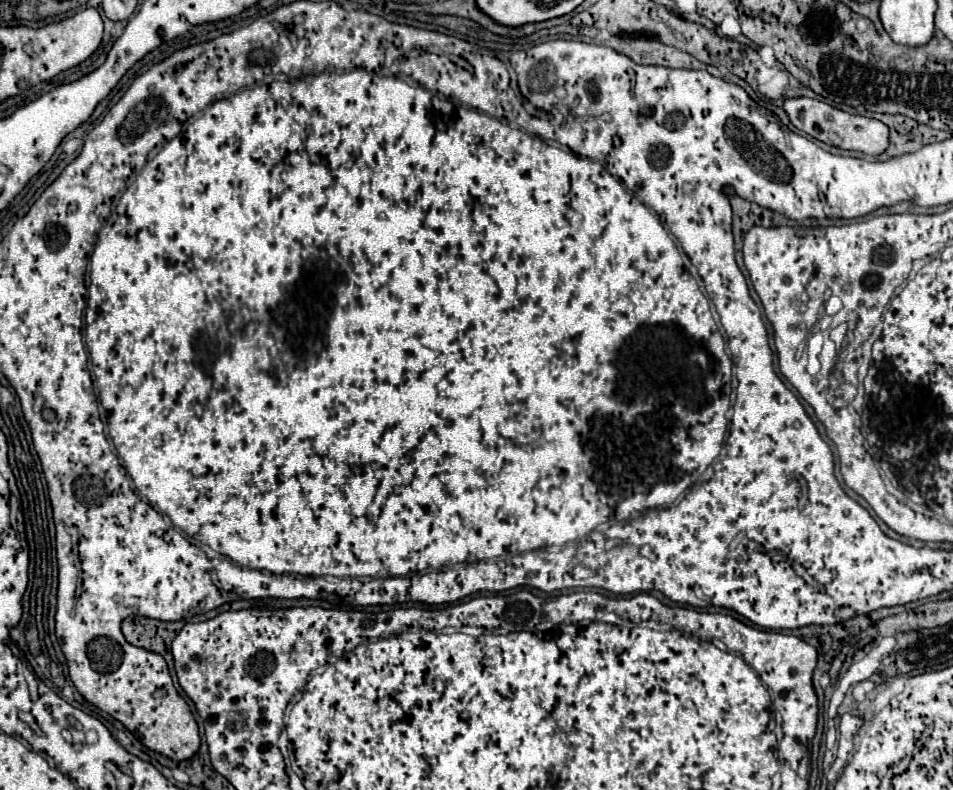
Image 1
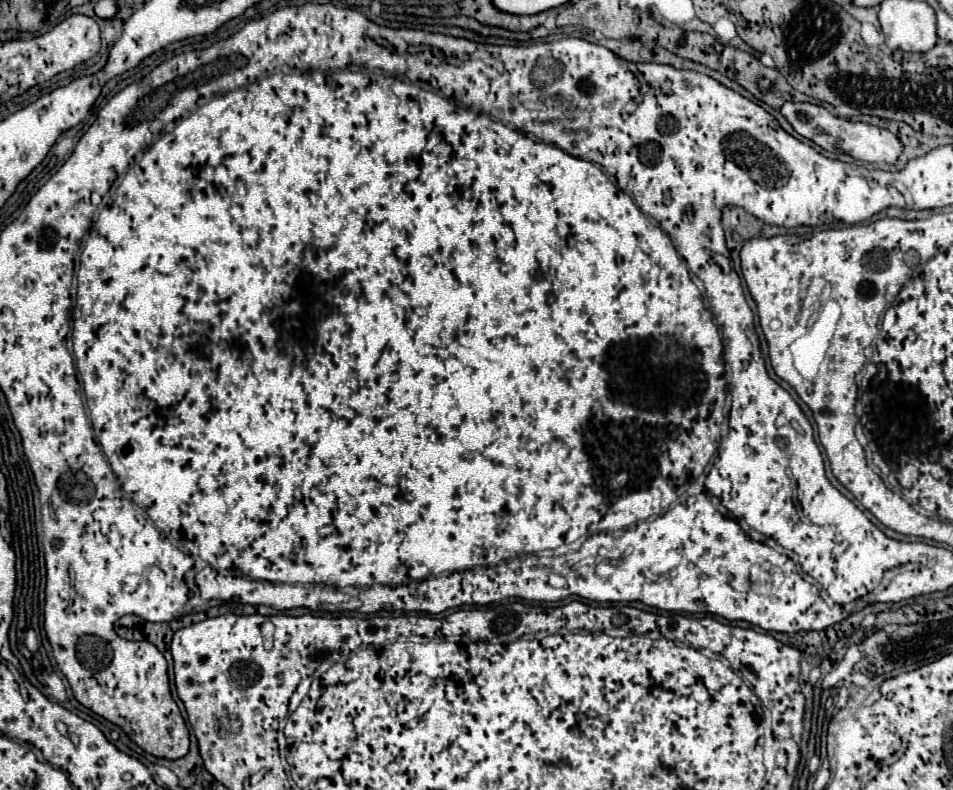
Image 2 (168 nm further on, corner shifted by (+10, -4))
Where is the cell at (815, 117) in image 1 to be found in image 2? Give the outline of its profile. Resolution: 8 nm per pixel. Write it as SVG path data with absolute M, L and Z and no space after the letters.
M786 102L780 112L784 114L784 118L794 126L794 130L804 136L810 138L812 142L816 142L820 148L840 154L846 152L850 154L854 160L862 160L862 162L886 162L886 164L896 164L898 156L902 154L904 146L898 140L898 136L894 136L890 130L886 128L878 128L866 122L852 122L852 120L844 120L844 118L836 118L832 116L826 108L816 106L816 104L806 104L806 102Z

